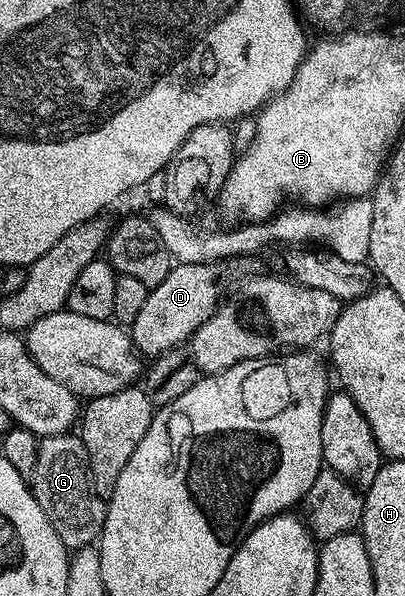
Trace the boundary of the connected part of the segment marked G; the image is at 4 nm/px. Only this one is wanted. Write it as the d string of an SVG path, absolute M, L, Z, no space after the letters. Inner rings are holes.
M62 433L56 437L44 437L36 447L36 466L29 484L31 494L41 503L41 511L49 519L53 531L69 551L94 546L103 535L107 518L107 501L96 493L91 485L91 472L87 466L87 452L82 436L71 437Z

